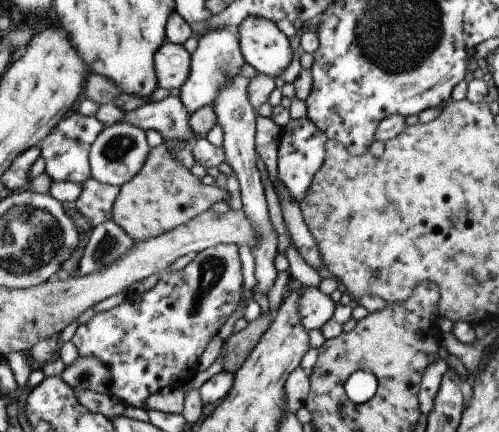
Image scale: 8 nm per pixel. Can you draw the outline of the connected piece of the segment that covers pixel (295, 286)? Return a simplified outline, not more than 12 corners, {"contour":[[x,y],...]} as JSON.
{"contour":[[291,280],[291,291],[302,290],[301,320],[322,329],[337,303],[318,288]]}

